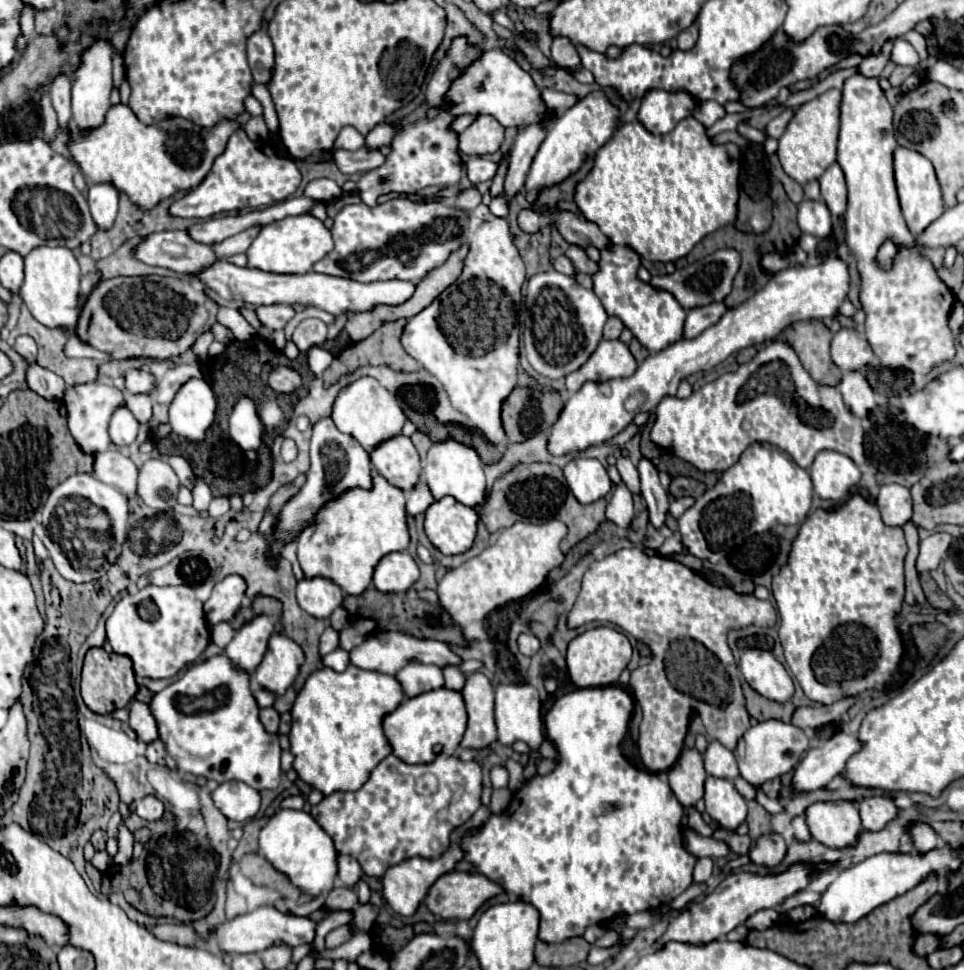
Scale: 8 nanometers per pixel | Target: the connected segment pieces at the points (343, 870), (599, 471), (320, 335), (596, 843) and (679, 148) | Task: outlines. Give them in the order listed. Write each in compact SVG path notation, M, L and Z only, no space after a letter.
M337 854L337 876L345 886L355 888L355 884L359 882L363 870L359 866L359 862L355 862L355 858L347 856L347 854Z
M575 458L563 468L569 490L581 504L591 504L611 492L605 466L595 458Z
M307 318L299 322L291 340L297 344L301 352L305 352L311 346L321 346L325 342L325 334L327 334L325 322L321 322L319 318Z
M607 685L602 687L591 687L583 689L575 689L565 696L561 696L553 708L547 712L545 716L545 729L548 738L553 741L559 752L559 760L553 772L545 774L545 776L535 776L531 780L527 780L517 792L515 792L515 808L513 804L507 806L501 814L491 814L489 820L477 828L471 830L467 834L461 836L461 850L463 850L463 858L467 862L471 862L471 866L475 868L475 872L487 876L489 880L497 882L503 886L503 890L509 896L519 896L523 902L533 904L539 914L541 914L541 926L539 926L539 940L547 942L547 944L561 944L569 938L575 936L583 936L585 928L593 926L593 924L607 924L611 922L615 916L623 916L623 914L635 914L641 910L651 910L657 908L661 904L669 904L675 896L679 896L681 892L685 892L691 882L693 882L693 866L695 866L695 856L689 854L683 846L683 836L681 836L681 818L683 818L683 806L679 804L679 800L675 798L675 794L671 794L671 788L668 783L667 772L649 772L644 769L631 766L621 750L619 750L619 742L623 740L628 732L629 720L631 720L634 709L633 697L617 685Z
M693 116L683 118L669 134L651 134L639 120L623 124L611 140L597 150L593 168L575 186L575 204L581 214L595 222L615 244L631 246L651 262L675 262L709 232L731 224L737 214L739 198L739 146L713 144L707 128Z

